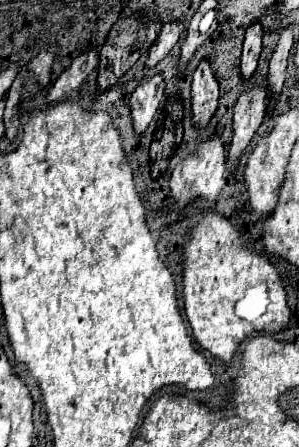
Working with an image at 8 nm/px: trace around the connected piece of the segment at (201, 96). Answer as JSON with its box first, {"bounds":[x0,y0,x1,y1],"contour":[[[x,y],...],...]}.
{"bounds":[191,58,219,128],"contour":[[[203,58],[193,74],[193,86],[191,86],[191,106],[193,106],[193,122],[199,128],[205,128],[209,118],[213,116],[217,108],[219,98],[219,84],[213,76],[213,70],[209,66],[209,60]]]}

